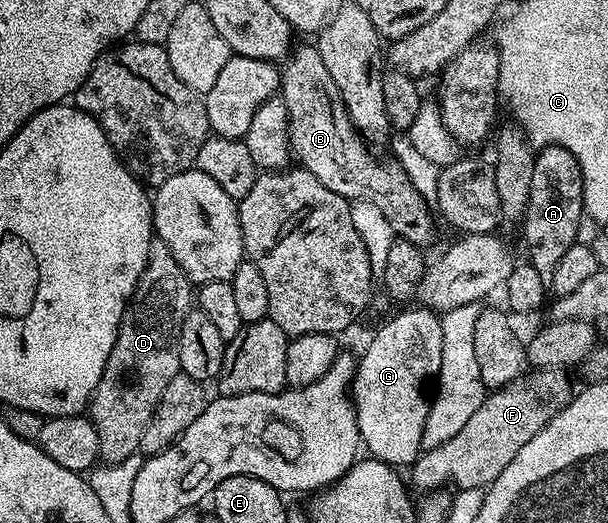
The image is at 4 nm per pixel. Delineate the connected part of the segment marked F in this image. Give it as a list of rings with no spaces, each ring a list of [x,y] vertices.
[[[532,369],[516,382],[490,391],[481,408],[473,412],[473,417],[461,432],[457,432],[457,436],[453,436],[453,440],[445,440],[445,444],[420,453],[419,459],[409,467],[410,485],[414,489],[416,486],[419,492],[447,488],[450,482],[459,490],[482,491],[490,486],[505,468],[509,468],[513,456],[517,456],[517,452],[521,452],[521,448],[525,448],[525,444],[529,444],[529,440],[533,440],[553,416],[557,416],[557,412],[571,403],[573,389],[567,376],[567,370]]]

